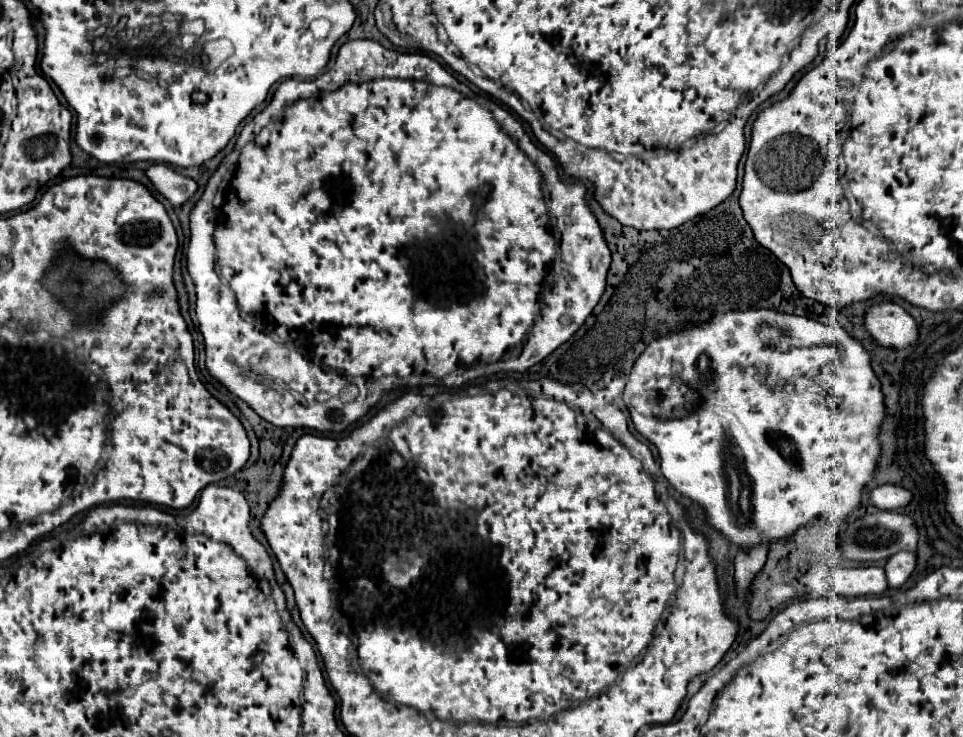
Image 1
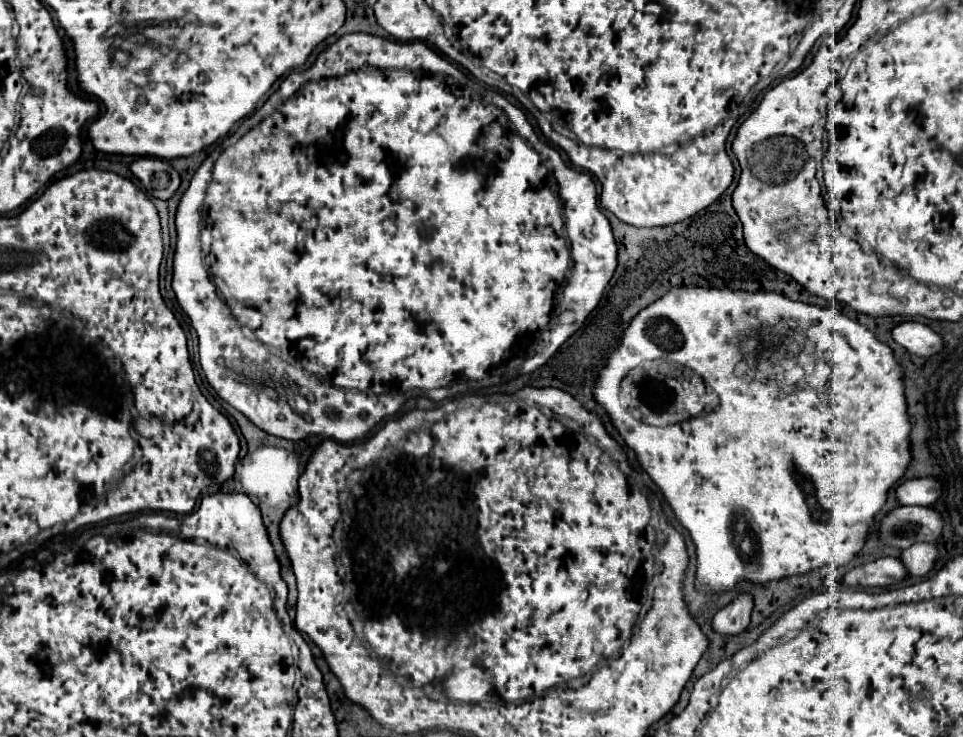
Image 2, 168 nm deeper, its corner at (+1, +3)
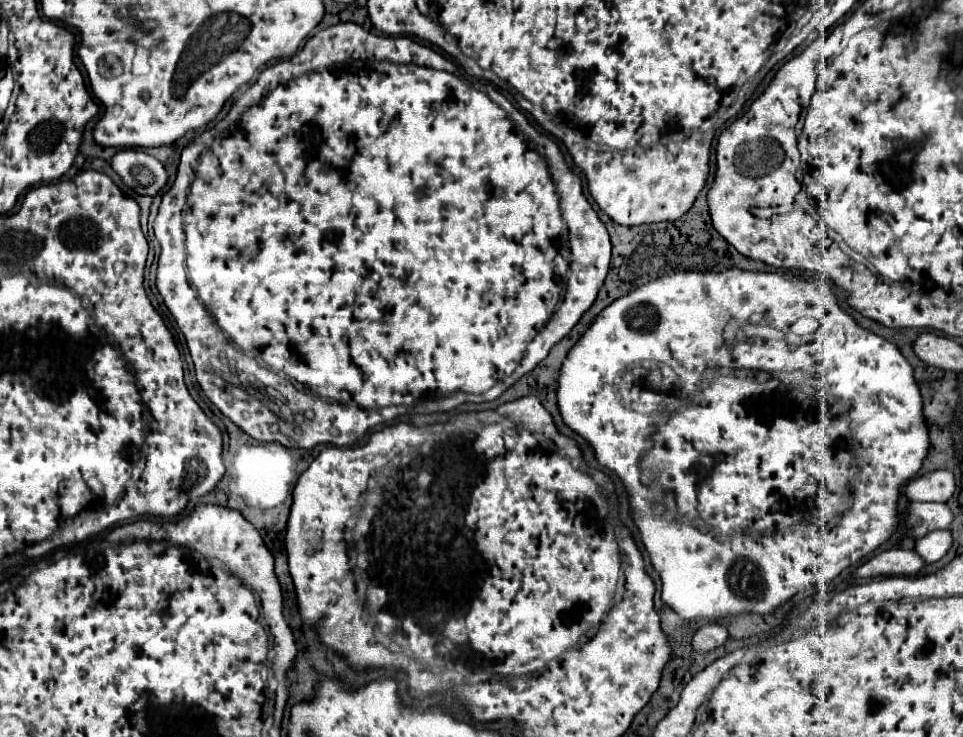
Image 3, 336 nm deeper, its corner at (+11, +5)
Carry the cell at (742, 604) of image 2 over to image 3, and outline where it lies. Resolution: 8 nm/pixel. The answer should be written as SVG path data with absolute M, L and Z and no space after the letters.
M708 623L702 625L696 635L692 637L692 647L698 651L710 651L720 647L728 639L728 629L722 623Z

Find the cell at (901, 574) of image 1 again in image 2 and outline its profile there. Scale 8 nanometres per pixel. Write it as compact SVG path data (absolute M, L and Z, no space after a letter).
M914 543L912 547L902 551L902 561L910 575L928 575L938 561L938 545L936 543Z

